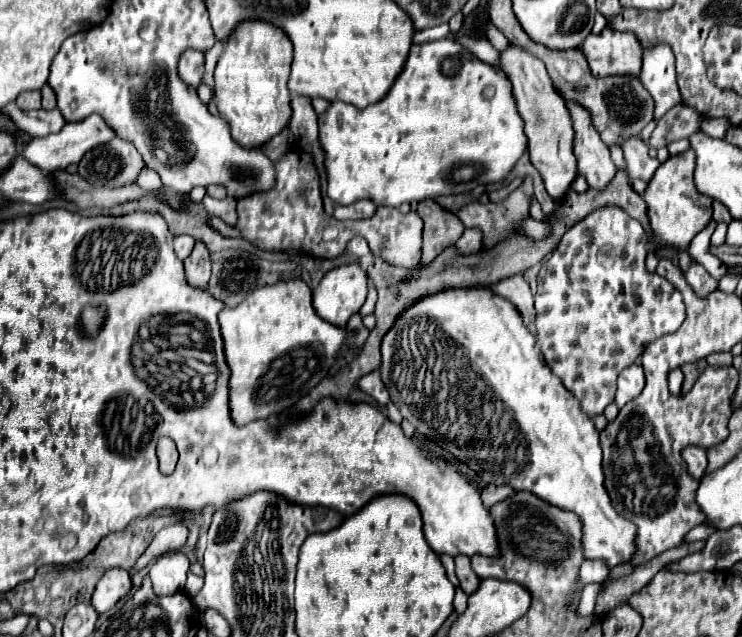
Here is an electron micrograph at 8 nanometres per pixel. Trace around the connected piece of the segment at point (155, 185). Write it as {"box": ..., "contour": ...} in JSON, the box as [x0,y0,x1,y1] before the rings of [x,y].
{"box":[137,170,161,190],"contour":[[[141,170],[137,176],[137,184],[143,190],[159,190],[161,188],[161,180],[157,178],[157,174],[153,174],[153,170]]]}

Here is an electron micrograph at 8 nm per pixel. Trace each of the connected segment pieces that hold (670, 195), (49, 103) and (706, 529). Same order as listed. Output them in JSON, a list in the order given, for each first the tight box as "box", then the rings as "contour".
[{"box":[645,148,713,246],"contour":[[[693,148],[685,150],[683,154],[671,156],[667,162],[663,162],[657,168],[657,174],[653,176],[653,182],[649,182],[645,190],[645,202],[649,206],[649,224],[669,246],[689,246],[693,236],[703,230],[713,214],[713,198],[699,194],[693,182],[693,170],[695,170],[695,152]]]},{"box":[41,84,57,110],"contour":[[[45,84],[41,88],[41,94],[43,94],[43,110],[53,110],[57,106],[57,100],[55,100],[55,92],[49,84]]]},{"box":[685,524,717,542],"contour":[[[701,524],[701,526],[697,526],[697,528],[693,528],[689,534],[687,534],[687,538],[685,538],[685,542],[695,542],[695,540],[707,540],[713,532],[717,532],[717,528],[715,526],[709,526],[709,524]]]}]

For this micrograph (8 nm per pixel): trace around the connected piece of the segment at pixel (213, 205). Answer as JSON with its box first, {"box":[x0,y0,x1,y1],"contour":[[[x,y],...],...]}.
{"box":[203,196,237,226],"contour":[[[205,196],[203,206],[209,214],[219,216],[223,222],[227,222],[229,226],[233,226],[237,222],[237,212],[235,212],[235,200],[215,200],[211,196]]]}

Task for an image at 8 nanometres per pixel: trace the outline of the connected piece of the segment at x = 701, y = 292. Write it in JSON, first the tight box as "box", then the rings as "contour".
{"box":[685,264,717,298],"contour":[[[693,264],[689,268],[689,272],[685,274],[685,278],[687,278],[689,286],[695,290],[695,294],[701,296],[701,298],[705,298],[705,296],[709,296],[711,292],[717,290],[717,280],[711,278],[707,274],[707,270],[703,266],[699,266],[699,264]]]}

